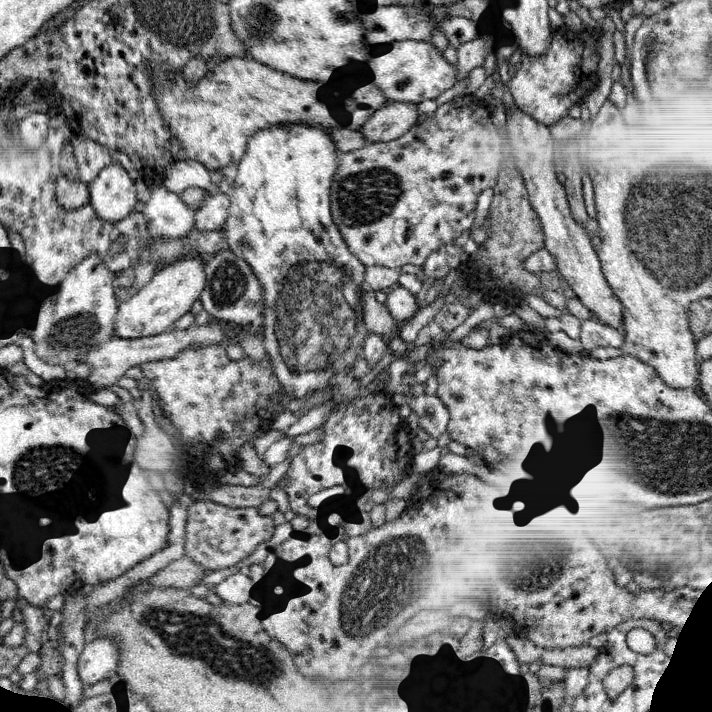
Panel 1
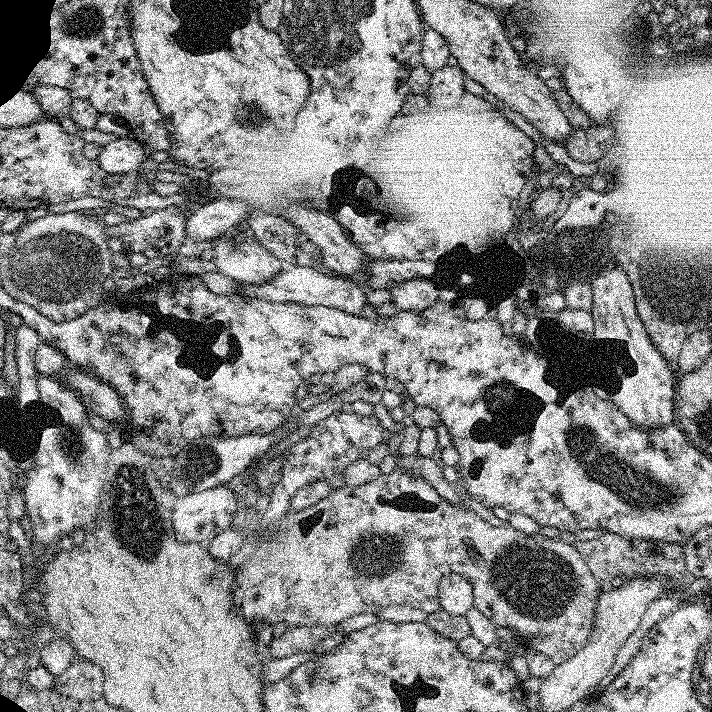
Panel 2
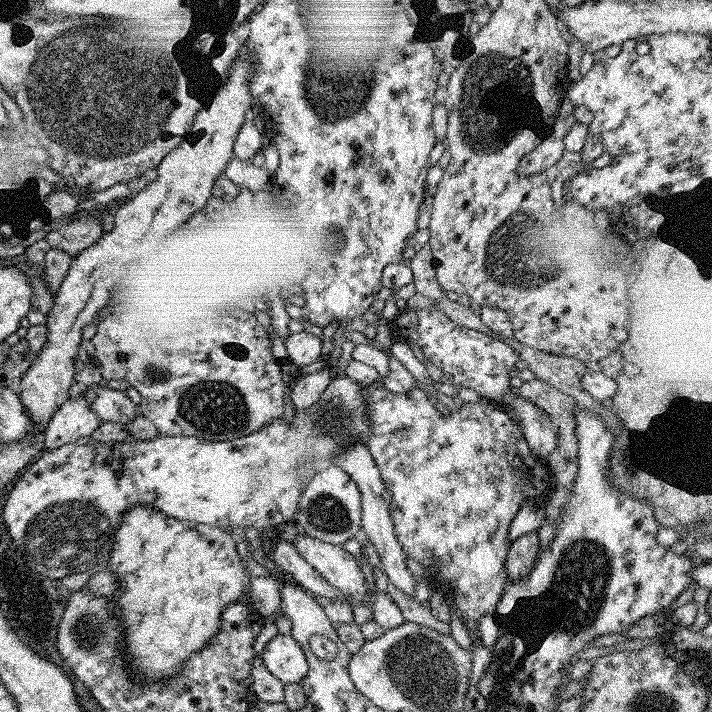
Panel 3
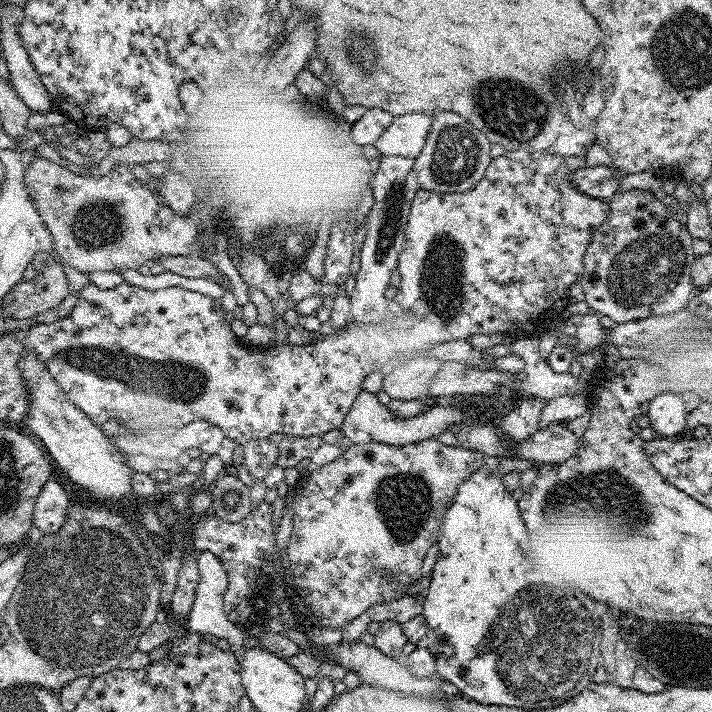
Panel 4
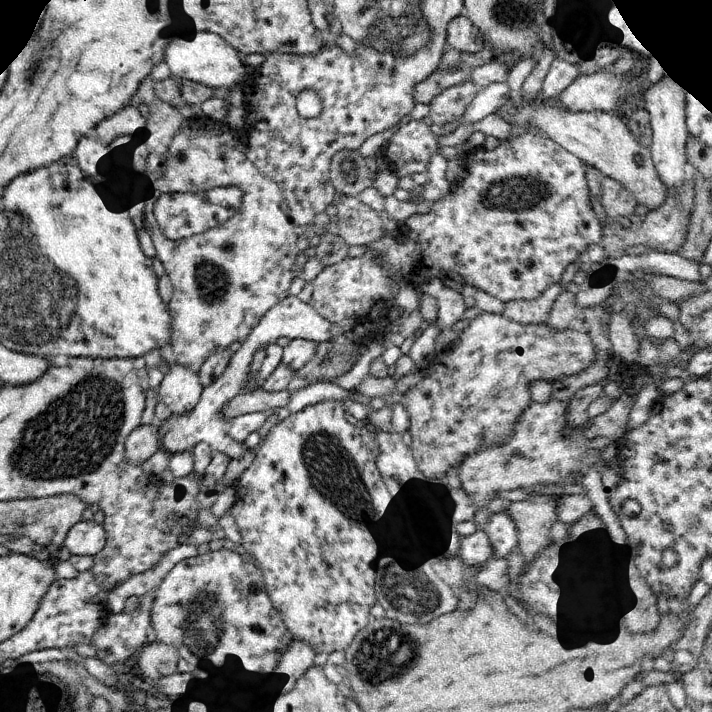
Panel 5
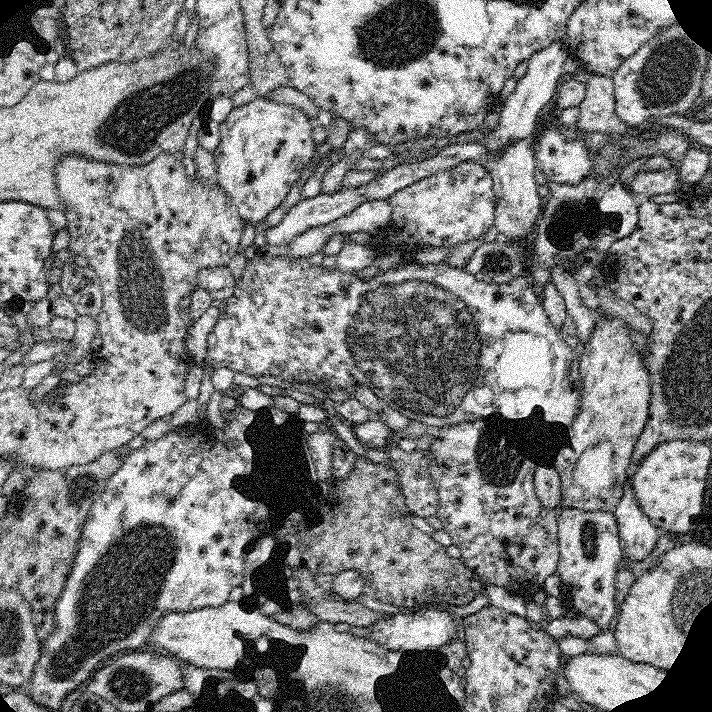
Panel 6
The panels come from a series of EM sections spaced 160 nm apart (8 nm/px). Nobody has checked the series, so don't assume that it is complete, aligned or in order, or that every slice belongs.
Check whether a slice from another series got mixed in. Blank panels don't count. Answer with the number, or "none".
none

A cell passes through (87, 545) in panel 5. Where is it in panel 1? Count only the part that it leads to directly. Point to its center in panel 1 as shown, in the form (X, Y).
(113, 192)

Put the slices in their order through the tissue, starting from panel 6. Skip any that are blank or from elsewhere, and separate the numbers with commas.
6, 1, 3, 2, 4, 5

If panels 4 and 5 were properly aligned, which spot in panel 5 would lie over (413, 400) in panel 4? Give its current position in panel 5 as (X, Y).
(273, 357)

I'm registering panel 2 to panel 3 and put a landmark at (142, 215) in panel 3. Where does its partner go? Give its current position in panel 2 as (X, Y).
(597, 219)

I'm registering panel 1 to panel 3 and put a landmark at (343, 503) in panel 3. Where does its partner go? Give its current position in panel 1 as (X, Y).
(240, 305)

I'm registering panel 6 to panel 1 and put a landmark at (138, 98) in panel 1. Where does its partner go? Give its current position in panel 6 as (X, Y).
(669, 267)

